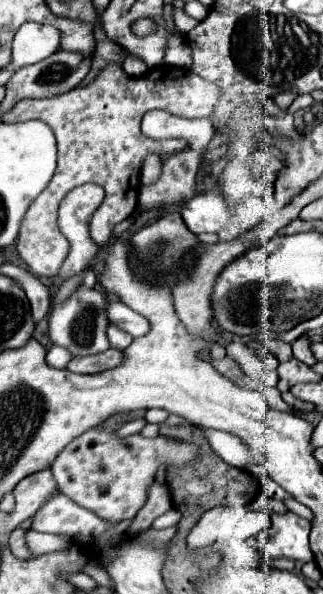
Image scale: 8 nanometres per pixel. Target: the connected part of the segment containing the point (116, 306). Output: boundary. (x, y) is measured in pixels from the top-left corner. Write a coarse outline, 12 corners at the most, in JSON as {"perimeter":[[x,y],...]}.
{"perimeter":[[109,302],[111,324],[141,338],[151,330],[149,320],[123,302]]}

